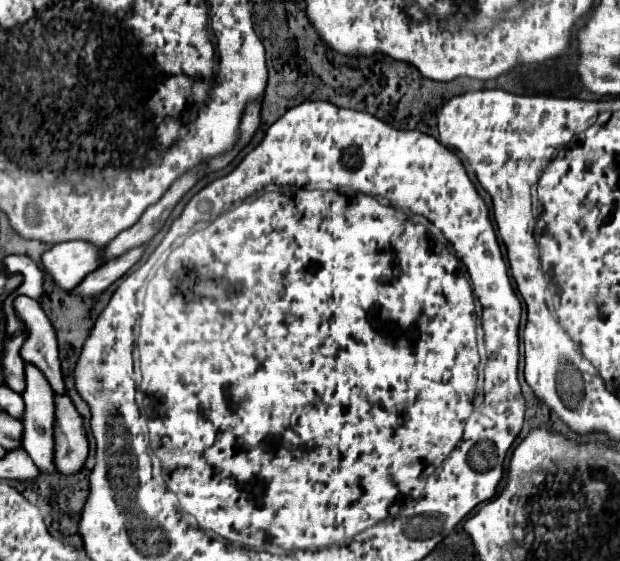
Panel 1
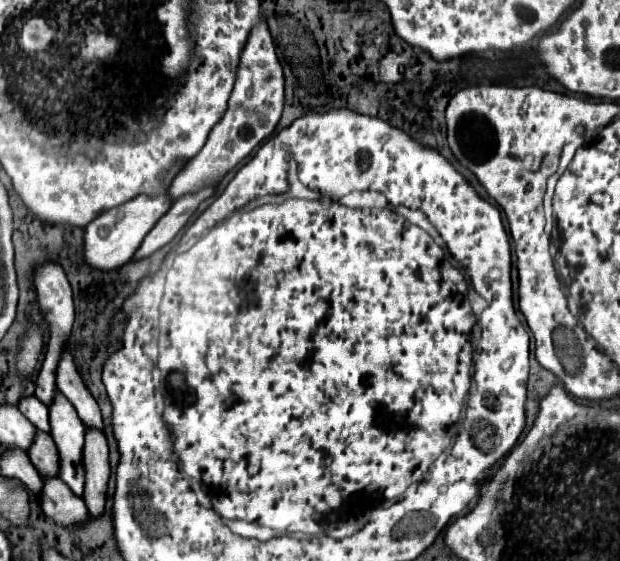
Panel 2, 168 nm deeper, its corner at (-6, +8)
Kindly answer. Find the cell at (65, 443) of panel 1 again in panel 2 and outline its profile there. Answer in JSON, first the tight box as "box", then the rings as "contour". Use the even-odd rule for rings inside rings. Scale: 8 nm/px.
{"box":[83,430,111,518],"contour":[[[87,430],[83,464],[85,464],[85,496],[83,496],[83,500],[85,500],[91,516],[99,518],[105,512],[105,502],[107,502],[105,492],[107,492],[109,476],[111,476],[109,446],[101,432]]]}

